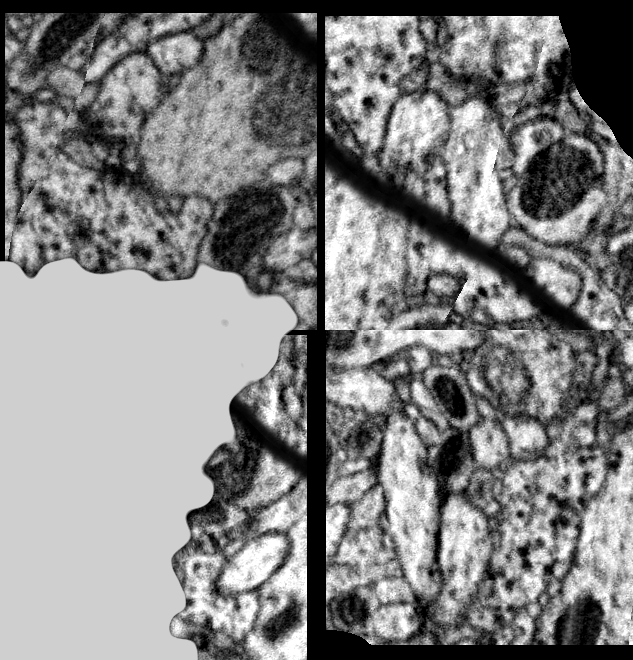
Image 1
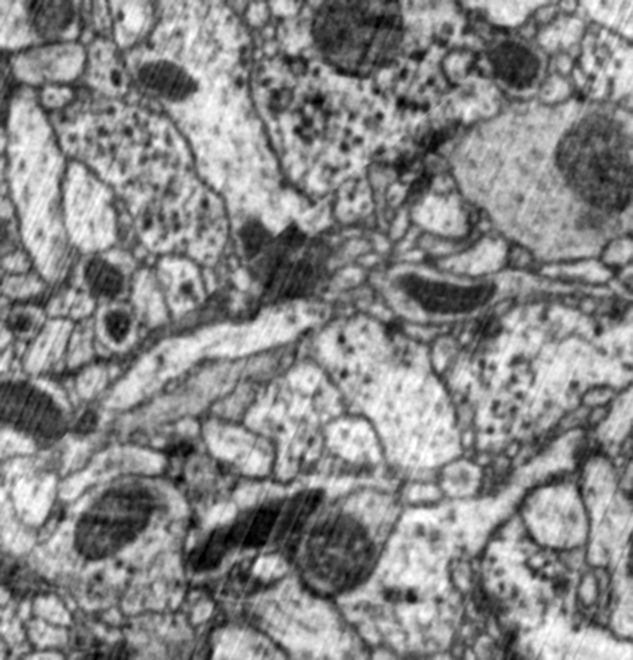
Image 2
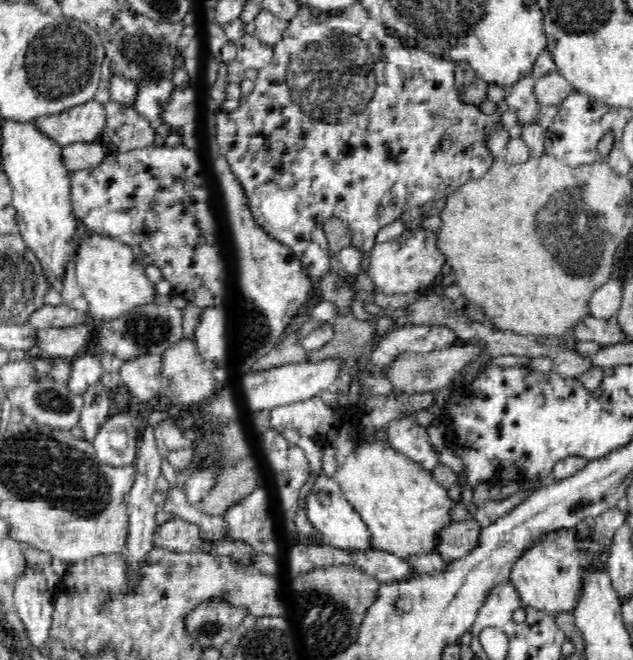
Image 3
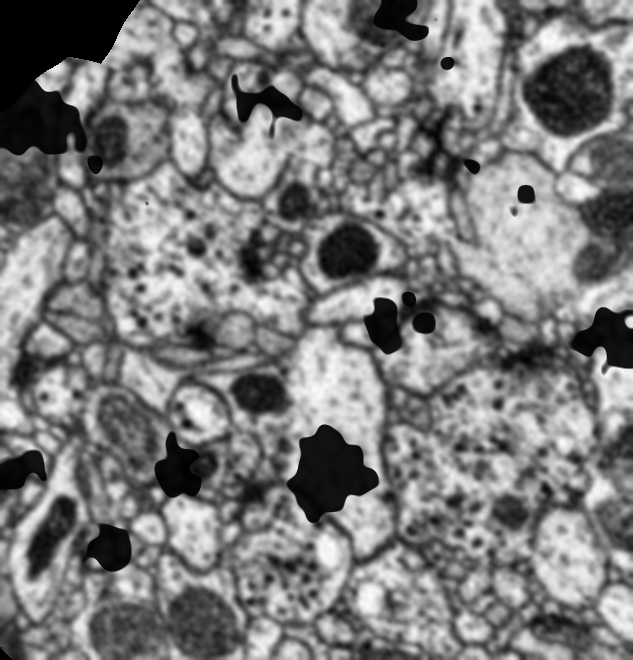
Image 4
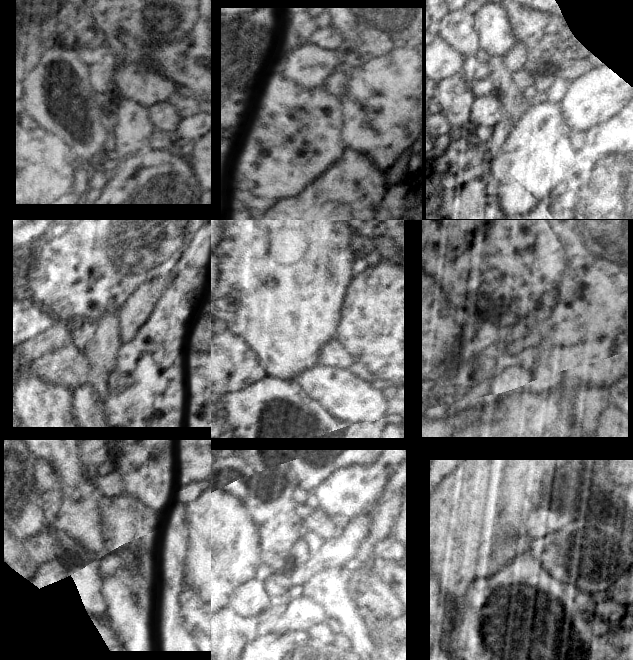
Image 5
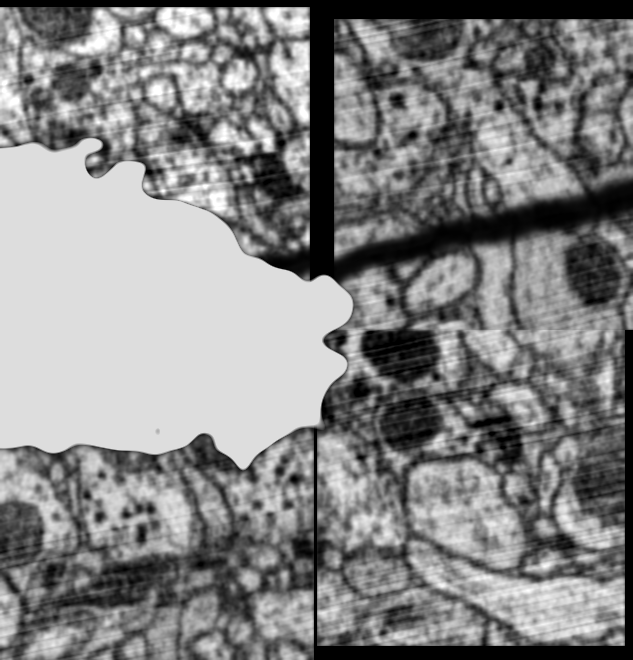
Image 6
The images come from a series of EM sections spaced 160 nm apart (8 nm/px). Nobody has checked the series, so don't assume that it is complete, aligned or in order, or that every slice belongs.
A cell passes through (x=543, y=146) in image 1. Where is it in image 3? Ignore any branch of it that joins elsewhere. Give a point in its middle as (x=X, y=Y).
(x=625, y=570)

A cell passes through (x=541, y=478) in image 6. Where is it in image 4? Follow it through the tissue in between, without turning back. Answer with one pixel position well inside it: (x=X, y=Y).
(x=390, y=85)

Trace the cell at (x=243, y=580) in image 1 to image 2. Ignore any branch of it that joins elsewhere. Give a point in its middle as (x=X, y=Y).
(x=351, y=439)

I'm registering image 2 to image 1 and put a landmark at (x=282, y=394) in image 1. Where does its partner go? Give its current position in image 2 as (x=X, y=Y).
(x=445, y=600)

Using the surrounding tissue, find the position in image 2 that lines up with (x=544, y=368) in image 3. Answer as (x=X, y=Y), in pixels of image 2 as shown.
(x=571, y=308)

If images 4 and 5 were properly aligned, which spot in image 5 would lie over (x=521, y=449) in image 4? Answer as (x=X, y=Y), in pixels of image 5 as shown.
(x=488, y=235)

